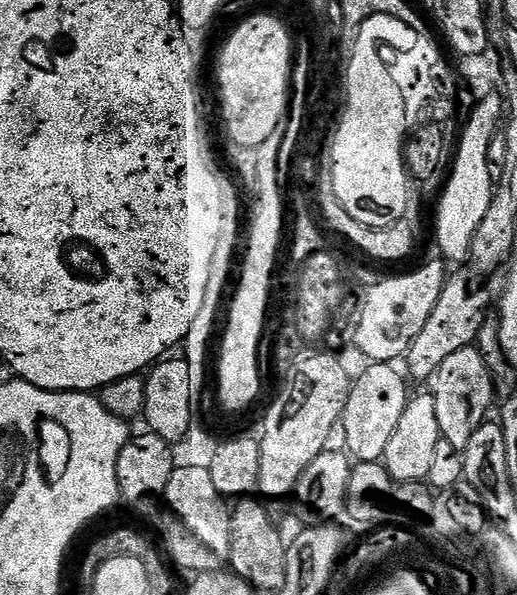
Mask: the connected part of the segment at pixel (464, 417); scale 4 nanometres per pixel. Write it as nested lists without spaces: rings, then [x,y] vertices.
[[[475,345],[462,348],[451,356],[446,356],[442,368],[431,379],[430,392],[434,396],[434,408],[438,412],[440,436],[450,440],[454,448],[464,450],[470,444],[470,436],[489,417],[488,409],[494,403],[494,391],[490,372]]]

